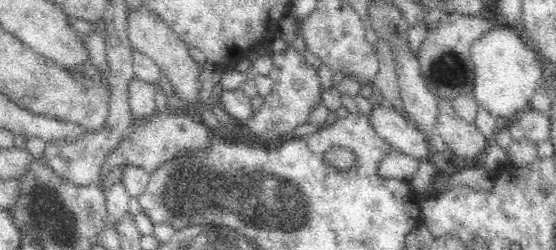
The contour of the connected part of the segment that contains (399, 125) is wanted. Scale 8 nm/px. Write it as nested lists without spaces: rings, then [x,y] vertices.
[[[383,104],[368,114],[373,131],[389,148],[417,160],[429,160],[435,149],[427,149],[426,139],[415,124],[405,121],[392,107]]]

